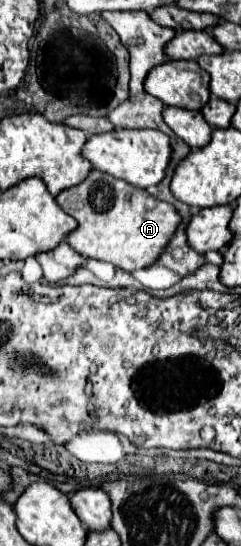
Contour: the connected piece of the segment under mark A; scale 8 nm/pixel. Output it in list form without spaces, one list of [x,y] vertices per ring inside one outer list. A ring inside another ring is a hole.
[[[92,170],[88,180],[60,192],[56,202],[78,222],[78,228],[68,234],[66,242],[86,258],[110,262],[126,272],[152,266],[182,222],[172,204],[100,170]]]

